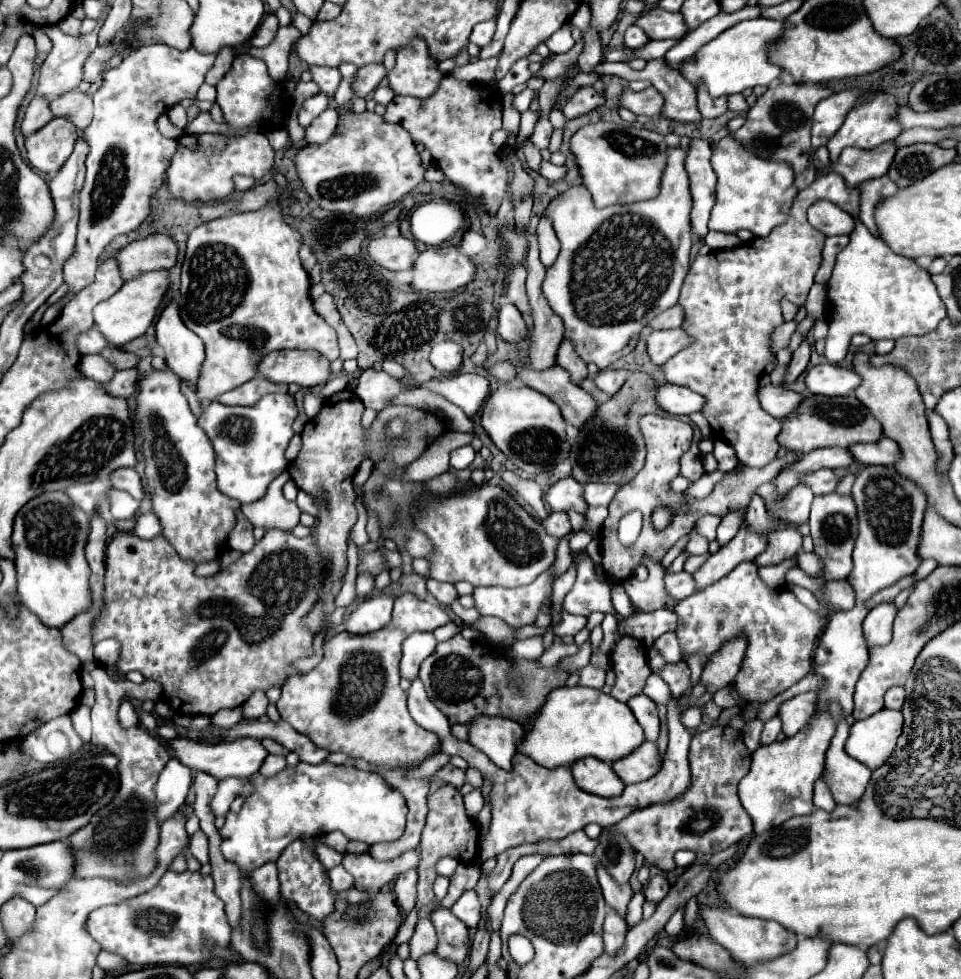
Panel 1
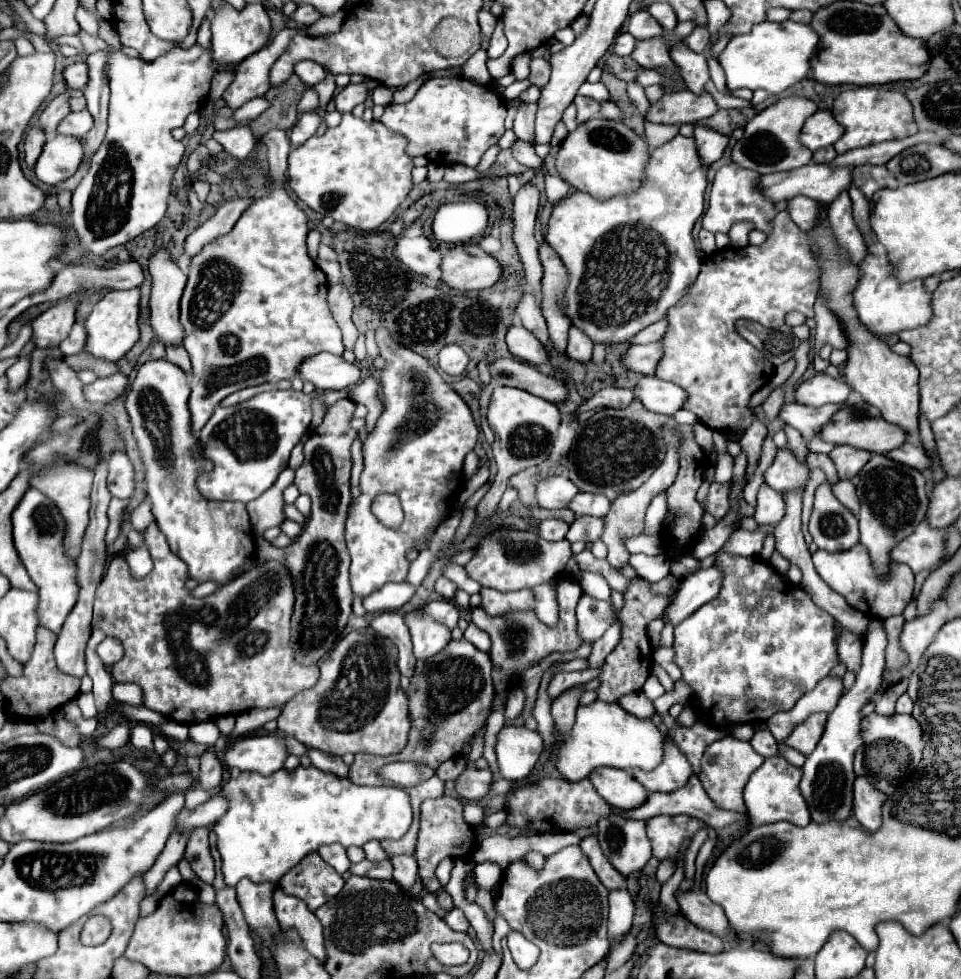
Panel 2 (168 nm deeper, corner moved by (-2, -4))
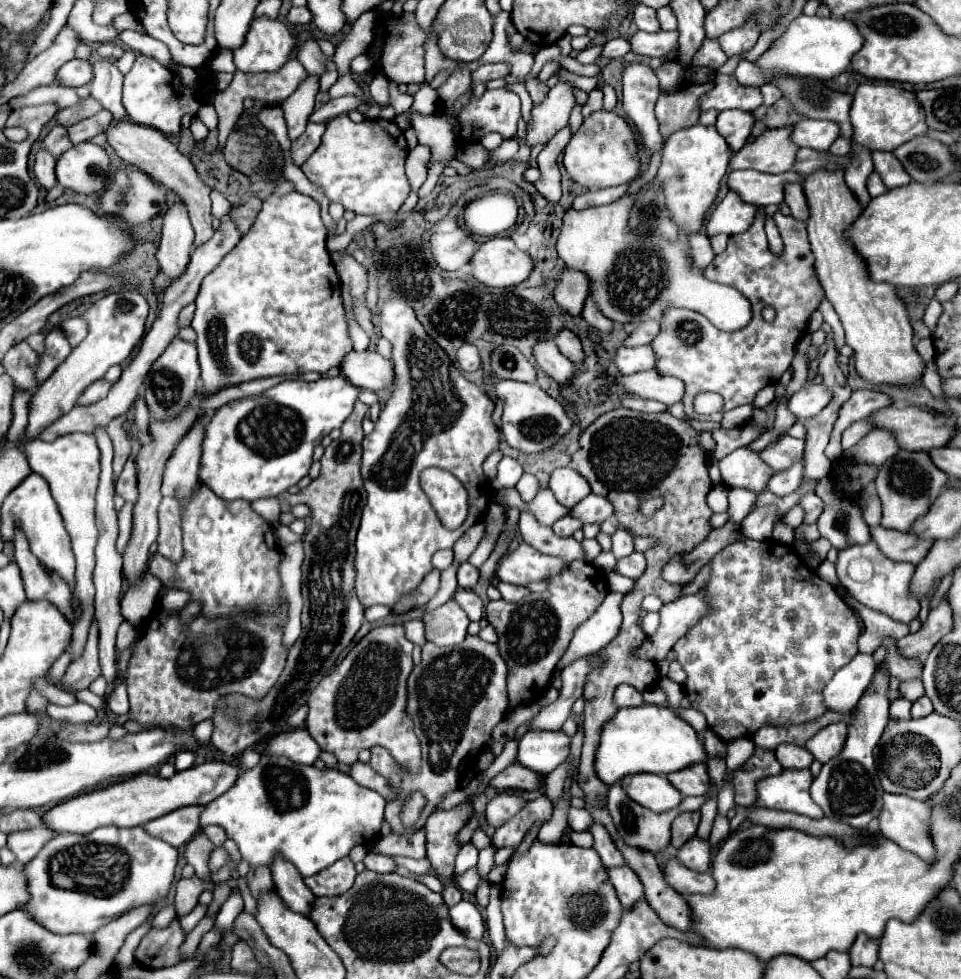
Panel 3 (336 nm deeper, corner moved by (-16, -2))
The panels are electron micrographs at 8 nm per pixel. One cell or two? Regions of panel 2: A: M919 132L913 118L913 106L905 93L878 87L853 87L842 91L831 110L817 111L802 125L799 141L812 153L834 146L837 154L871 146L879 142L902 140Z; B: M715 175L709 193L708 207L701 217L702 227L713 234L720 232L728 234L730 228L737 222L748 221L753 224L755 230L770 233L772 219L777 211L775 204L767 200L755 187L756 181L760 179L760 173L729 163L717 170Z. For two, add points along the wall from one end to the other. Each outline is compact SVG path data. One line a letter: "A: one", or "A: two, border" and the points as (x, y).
A: two, border (831, 110), (830, 112), (833, 117), (842, 127), (841, 136), (833, 145)
B: one

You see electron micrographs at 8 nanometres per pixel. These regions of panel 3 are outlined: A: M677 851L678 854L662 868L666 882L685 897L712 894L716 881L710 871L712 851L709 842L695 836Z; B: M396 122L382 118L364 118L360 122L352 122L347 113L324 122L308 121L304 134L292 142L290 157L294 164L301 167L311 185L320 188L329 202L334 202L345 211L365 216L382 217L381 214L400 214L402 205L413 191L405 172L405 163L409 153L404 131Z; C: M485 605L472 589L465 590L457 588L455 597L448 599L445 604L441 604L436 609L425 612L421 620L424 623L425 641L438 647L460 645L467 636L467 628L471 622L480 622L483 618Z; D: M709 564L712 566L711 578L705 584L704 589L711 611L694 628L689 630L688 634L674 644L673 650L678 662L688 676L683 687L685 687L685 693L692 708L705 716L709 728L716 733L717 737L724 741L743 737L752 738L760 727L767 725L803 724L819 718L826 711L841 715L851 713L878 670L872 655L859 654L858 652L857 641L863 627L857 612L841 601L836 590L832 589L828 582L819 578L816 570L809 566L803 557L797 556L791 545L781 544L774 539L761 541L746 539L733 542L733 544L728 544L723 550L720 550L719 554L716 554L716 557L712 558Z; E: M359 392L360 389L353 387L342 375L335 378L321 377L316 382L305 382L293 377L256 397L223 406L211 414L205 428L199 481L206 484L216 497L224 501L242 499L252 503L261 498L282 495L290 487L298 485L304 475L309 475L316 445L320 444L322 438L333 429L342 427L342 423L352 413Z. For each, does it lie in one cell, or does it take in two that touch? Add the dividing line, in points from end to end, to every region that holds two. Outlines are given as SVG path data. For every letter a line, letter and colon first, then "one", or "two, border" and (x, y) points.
A: two, border (675, 856), (682, 865), (689, 869), (696, 871), (709, 870)
B: two, border (327, 121), (319, 144), (301, 166)
C: two, border (454, 598), (454, 601), (471, 620)
D: two, border (858, 652), (825, 684), (821, 693), (822, 703), (827, 710)
E: one

